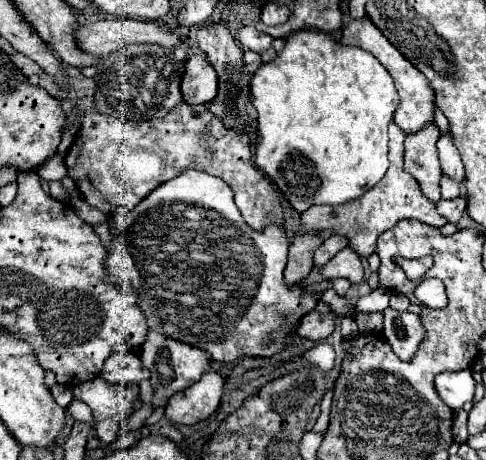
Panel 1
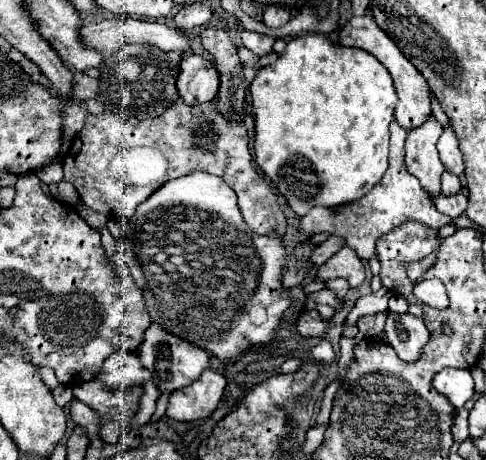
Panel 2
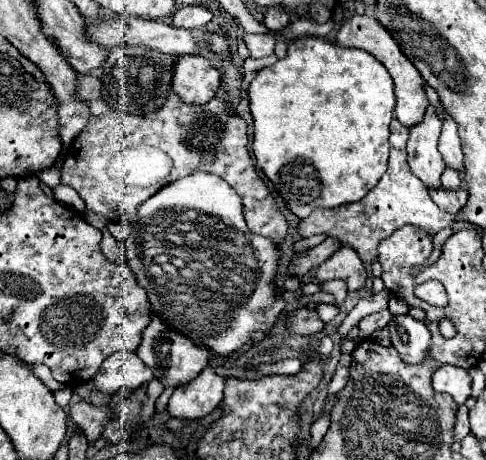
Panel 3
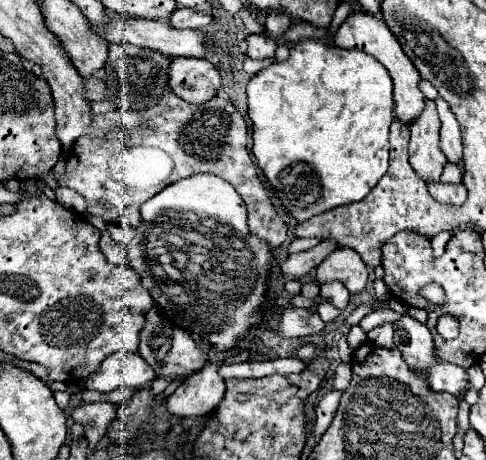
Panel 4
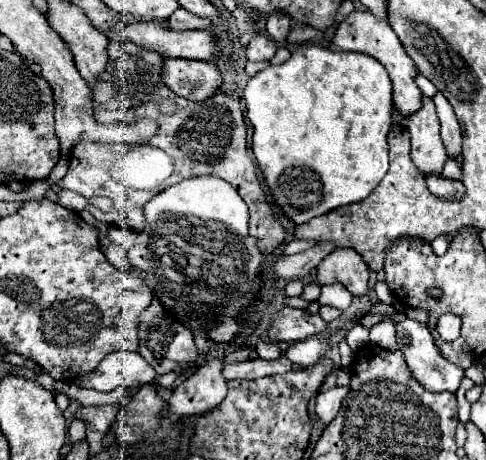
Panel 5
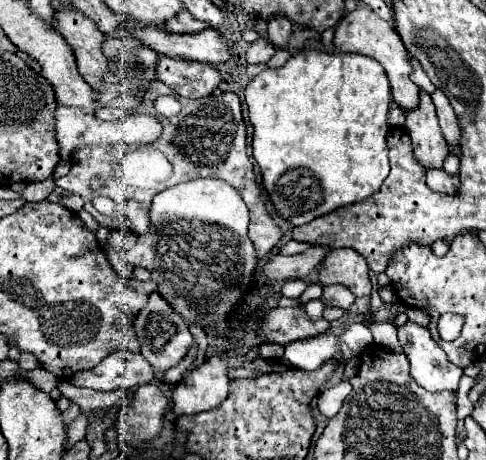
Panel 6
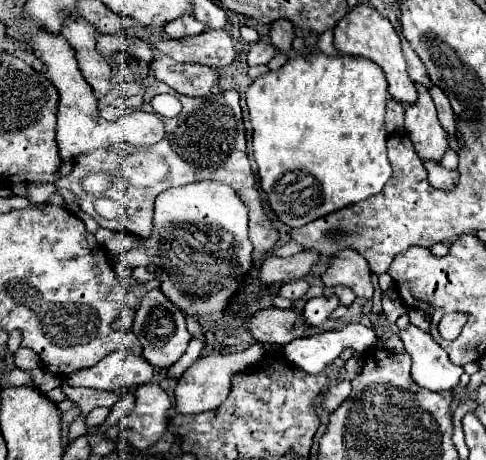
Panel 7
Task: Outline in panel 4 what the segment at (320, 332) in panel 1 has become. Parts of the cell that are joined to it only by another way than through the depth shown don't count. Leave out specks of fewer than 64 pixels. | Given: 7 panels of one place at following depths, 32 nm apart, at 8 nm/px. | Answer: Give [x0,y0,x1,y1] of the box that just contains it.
[276,308,324,338]

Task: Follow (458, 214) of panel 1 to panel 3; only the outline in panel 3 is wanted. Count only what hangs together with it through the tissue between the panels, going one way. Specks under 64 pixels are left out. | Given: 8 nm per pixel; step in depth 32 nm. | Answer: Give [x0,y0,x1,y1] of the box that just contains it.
[430,188,468,214]

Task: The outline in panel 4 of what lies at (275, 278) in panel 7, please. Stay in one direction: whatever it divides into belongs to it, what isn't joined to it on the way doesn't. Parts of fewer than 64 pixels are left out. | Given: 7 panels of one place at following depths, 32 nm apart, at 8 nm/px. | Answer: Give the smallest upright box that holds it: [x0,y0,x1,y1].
[282,240,338,280]

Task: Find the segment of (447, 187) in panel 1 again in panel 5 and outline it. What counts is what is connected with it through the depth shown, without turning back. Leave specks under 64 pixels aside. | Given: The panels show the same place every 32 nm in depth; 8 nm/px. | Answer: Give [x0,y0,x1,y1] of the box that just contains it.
[442,160,462,180]

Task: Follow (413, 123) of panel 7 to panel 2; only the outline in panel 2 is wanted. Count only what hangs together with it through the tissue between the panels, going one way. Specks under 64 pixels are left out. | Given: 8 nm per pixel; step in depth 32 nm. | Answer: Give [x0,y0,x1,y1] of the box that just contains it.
[406,116,444,198]

